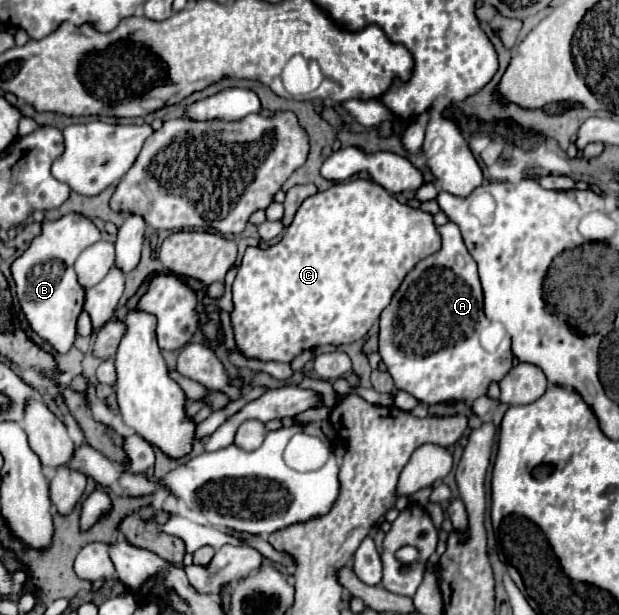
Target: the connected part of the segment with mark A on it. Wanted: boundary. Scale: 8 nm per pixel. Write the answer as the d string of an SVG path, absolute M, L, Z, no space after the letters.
M455 223L437 227L441 249L421 259L403 279L379 321L379 355L397 389L411 393L419 403L443 401L471 403L487 393L489 383L503 379L511 369L511 341L505 339L495 353L481 347L477 329L489 325L483 313L483 291L477 263L469 255Z

